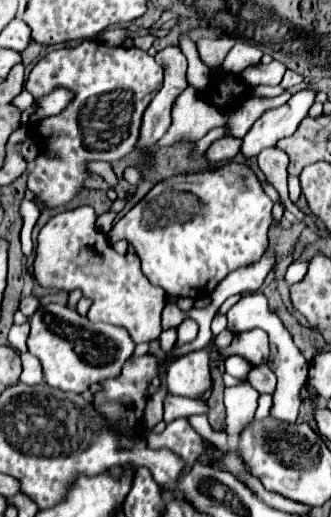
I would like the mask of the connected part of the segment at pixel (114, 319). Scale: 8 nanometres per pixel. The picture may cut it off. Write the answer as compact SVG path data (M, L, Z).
M80 206L52 216L38 232L38 246L34 258L34 278L44 288L62 292L82 290L84 298L92 300L90 322L104 322L124 326L136 344L160 336L160 314L164 308L164 290L150 284L142 274L134 250L118 254L108 236L96 230L96 210Z

